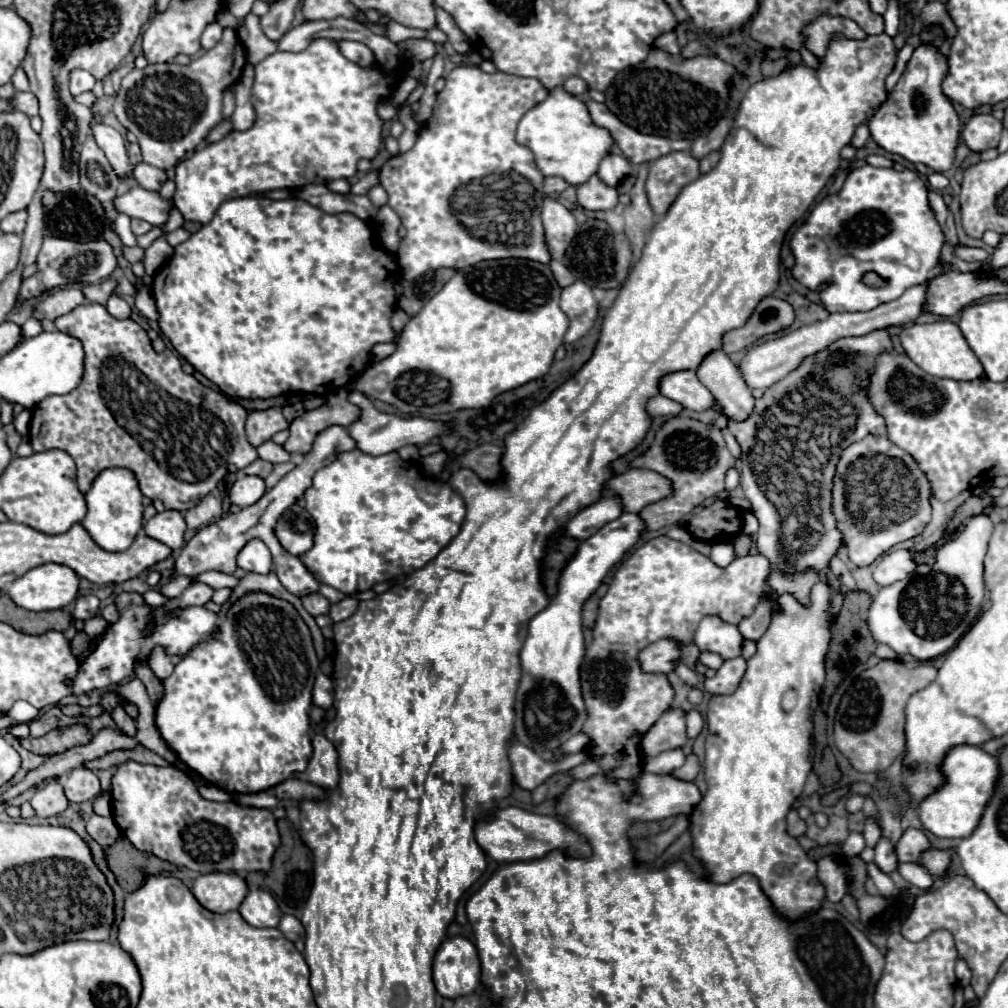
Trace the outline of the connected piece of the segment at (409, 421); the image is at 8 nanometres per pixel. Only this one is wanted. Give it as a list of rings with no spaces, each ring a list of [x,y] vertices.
[[[350,392],[350,402],[360,408],[360,418],[350,426],[348,434],[356,442],[358,450],[364,450],[364,454],[388,454],[402,446],[424,446],[430,440],[438,438],[442,432],[450,430],[450,424],[432,422],[426,418],[400,418],[394,414],[382,414],[374,408],[374,404],[360,392]]]

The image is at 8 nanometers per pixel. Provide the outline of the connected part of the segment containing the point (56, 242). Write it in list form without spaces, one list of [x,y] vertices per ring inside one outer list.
[[[46,236],[42,250],[36,258],[36,274],[30,278],[24,278],[16,296],[16,304],[22,304],[24,300],[30,300],[42,292],[50,292],[52,288],[68,286],[74,282],[84,282],[84,284],[98,284],[100,280],[108,278],[114,268],[116,268],[116,256],[106,240],[94,240],[94,242],[76,242],[76,240],[66,240],[66,238],[56,238],[56,236]]]

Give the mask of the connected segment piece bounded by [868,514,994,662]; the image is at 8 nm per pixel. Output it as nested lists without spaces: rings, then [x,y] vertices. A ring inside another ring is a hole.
[[[986,514],[970,518],[956,538],[946,540],[936,550],[934,564],[920,564],[910,578],[884,586],[868,614],[868,628],[874,642],[922,662],[946,654],[980,614],[984,598],[984,556],[992,530],[994,526]]]

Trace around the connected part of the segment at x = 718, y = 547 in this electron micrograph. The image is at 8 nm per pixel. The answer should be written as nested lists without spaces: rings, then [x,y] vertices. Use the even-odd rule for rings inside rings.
[[[714,542],[712,544],[712,552],[710,552],[710,560],[718,566],[728,566],[734,560],[734,548],[730,542]]]

